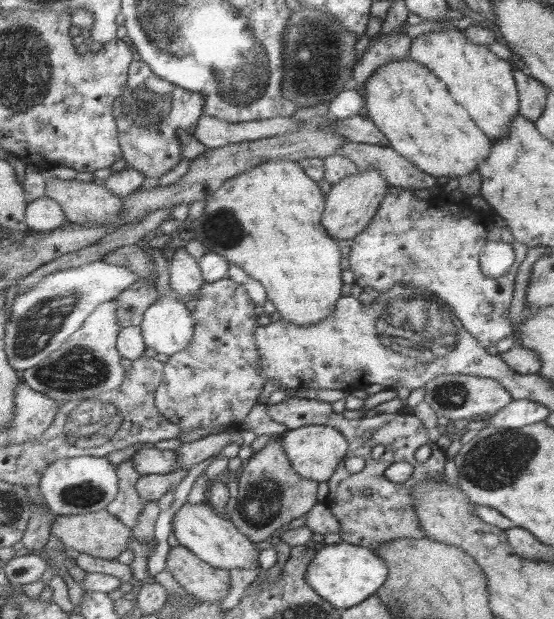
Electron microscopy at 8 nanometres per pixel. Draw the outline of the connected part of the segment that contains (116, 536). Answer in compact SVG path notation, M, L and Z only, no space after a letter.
M104 509L98 512L73 515L57 515L52 532L68 549L76 549L80 553L90 553L92 556L116 559L124 550L128 550L134 531L126 526L116 515Z

